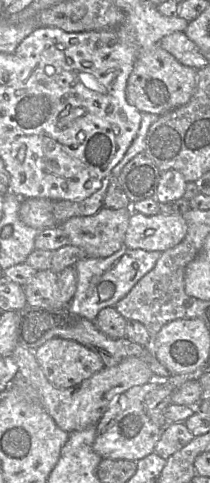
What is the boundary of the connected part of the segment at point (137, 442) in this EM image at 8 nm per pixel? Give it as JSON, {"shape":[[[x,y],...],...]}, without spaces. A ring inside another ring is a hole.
{"shape":[[[154,379],[121,393],[102,415],[96,424],[96,436],[92,446],[94,452],[102,459],[123,459],[136,462],[154,452],[163,429],[156,426],[146,415],[144,400],[158,381]]]}

